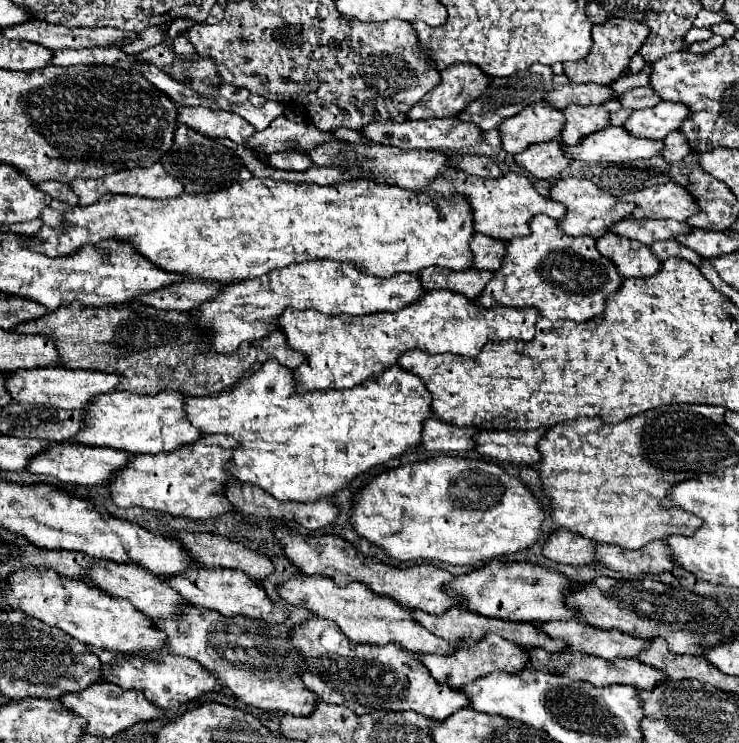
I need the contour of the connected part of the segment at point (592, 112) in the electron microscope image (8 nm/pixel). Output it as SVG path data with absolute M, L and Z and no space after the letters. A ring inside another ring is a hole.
M567 105L561 111L565 115L565 125L561 129L561 139L565 143L577 143L581 135L591 135L609 125L609 113L603 105Z

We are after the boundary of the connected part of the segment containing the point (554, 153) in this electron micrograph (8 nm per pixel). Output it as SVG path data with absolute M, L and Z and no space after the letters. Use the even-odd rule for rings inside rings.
M547 141L547 143L527 147L523 153L513 155L513 159L519 167L529 171L537 179L559 177L559 173L571 163L561 155L559 141Z

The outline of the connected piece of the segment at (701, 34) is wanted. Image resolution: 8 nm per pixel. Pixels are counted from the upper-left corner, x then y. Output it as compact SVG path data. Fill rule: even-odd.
M691 29L687 35L685 35L685 41L683 41L683 51L689 49L689 45L693 45L695 41L703 41L703 39L709 39L713 33L709 29Z

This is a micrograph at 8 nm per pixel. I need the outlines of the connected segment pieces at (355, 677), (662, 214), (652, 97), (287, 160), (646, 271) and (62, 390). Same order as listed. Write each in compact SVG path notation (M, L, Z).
M313 617L297 625L291 633L291 643L305 659L305 671L301 673L305 685L313 687L321 701L333 705L345 705L355 713L371 711L417 711L433 721L443 721L459 709L469 707L469 699L463 691L453 691L437 683L419 655L401 649L395 643L369 645L353 643L337 623L321 617Z
M667 181L663 185L653 185L649 189L637 191L637 193L627 193L619 195L617 199L635 203L635 209L629 217L633 219L645 219L645 217L655 217L655 219L675 219L675 221L685 221L687 217L697 213L697 203L689 195L689 191L673 181Z
M635 87L627 93L623 93L619 97L619 103L623 109L645 109L645 107L653 107L657 105L661 99L657 99L655 91L651 91L649 87Z
M283 151L283 153L271 153L265 157L265 163L273 169L287 169L287 171L305 171L313 167L305 155L297 155L297 151Z
M607 233L607 235L599 237L597 239L597 251L603 257L607 257L615 265L617 273L623 275L623 277L649 277L649 275L653 275L653 273L659 271L659 259L653 259L653 253L649 251L647 245L633 243L629 239L621 239L619 235L609 235Z
M41 367L41 369L21 369L9 373L5 381L5 391L21 403L41 403L61 409L85 409L85 405L101 395L117 389L117 375L105 375L101 371L69 371L65 367Z

